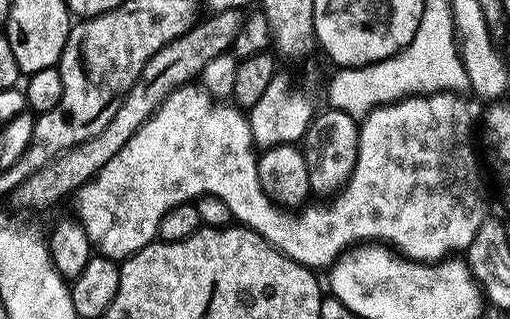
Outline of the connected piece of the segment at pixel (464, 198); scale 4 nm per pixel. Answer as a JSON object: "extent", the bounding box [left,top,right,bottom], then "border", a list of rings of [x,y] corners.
{"extent":[73,85,489,269],"border":[[[188,85],[186,87],[178,87],[173,93],[169,93],[167,100],[144,121],[141,129],[137,129],[137,133],[133,133],[133,137],[129,137],[129,141],[125,141],[125,145],[121,145],[121,149],[117,149],[117,154],[90,181],[79,187],[73,196],[73,202],[75,202],[73,215],[88,235],[89,242],[97,248],[98,254],[106,255],[108,259],[116,261],[127,259],[145,245],[156,242],[159,226],[161,225],[161,217],[165,217],[165,213],[169,213],[169,209],[173,209],[173,205],[190,203],[201,195],[212,195],[221,201],[225,201],[225,205],[229,205],[232,220],[236,224],[253,229],[260,237],[265,241],[269,241],[278,249],[282,255],[288,255],[290,259],[297,261],[303,267],[312,269],[320,269],[319,267],[323,267],[323,269],[330,268],[331,264],[344,251],[362,244],[364,241],[386,241],[394,250],[406,258],[413,259],[417,263],[434,263],[448,258],[452,253],[466,252],[468,245],[473,241],[473,237],[477,237],[477,229],[481,229],[481,225],[489,217],[487,195],[483,192],[483,175],[479,172],[479,163],[475,160],[475,147],[471,144],[471,111],[467,108],[465,100],[458,99],[455,95],[443,94],[416,95],[401,99],[398,103],[385,103],[382,107],[377,107],[374,111],[370,111],[359,123],[357,165],[353,169],[353,173],[348,177],[347,184],[344,185],[343,190],[338,192],[332,201],[326,202],[329,204],[325,207],[308,206],[302,213],[290,213],[272,202],[261,189],[261,183],[257,177],[259,160],[256,148],[251,141],[251,130],[247,124],[246,114],[234,105],[228,105],[226,102],[212,99],[203,90],[202,86]]]}

